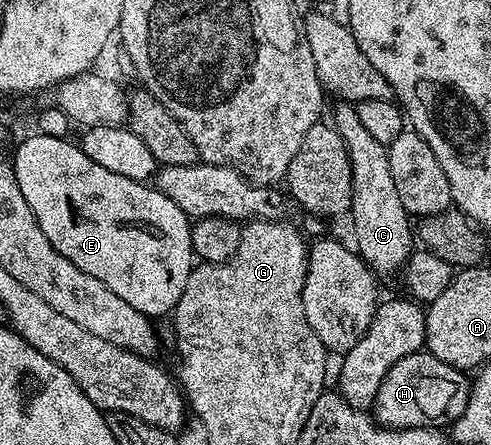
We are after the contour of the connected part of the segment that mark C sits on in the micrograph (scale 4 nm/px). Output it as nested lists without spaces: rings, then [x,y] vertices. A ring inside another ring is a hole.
[[[345,101],[335,102],[332,126],[347,147],[351,163],[351,205],[348,219],[354,222],[356,250],[371,271],[394,271],[405,268],[406,260],[416,243],[412,217],[400,201],[396,181],[392,181],[392,165],[387,144],[374,140],[360,122],[357,106]],[[411,223],[411,227],[410,227]]]

